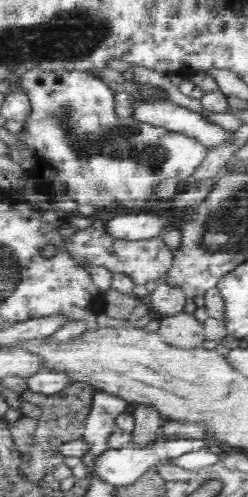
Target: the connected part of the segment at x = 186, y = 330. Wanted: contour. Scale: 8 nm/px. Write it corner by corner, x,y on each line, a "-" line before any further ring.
189,313
159,318
158,333
171,346
191,349
201,347
205,340
203,324

